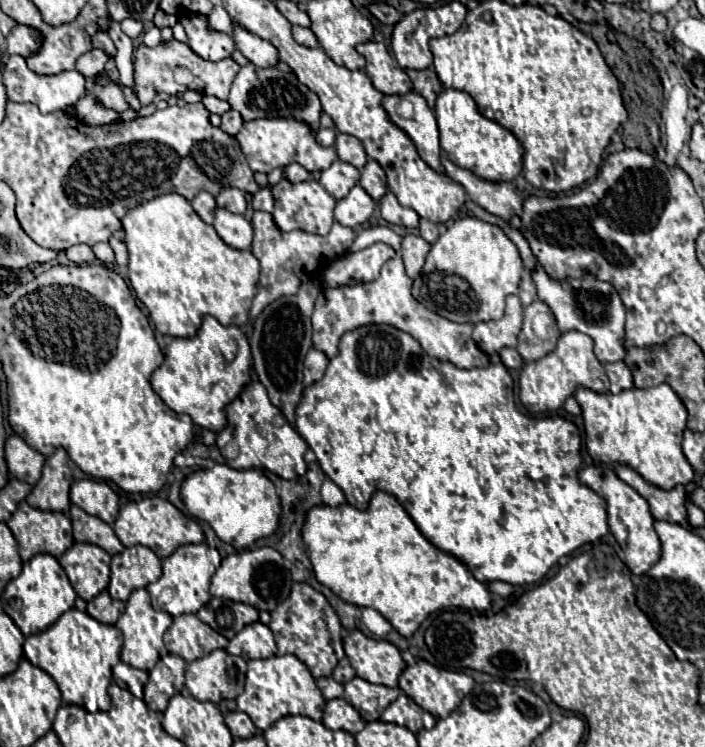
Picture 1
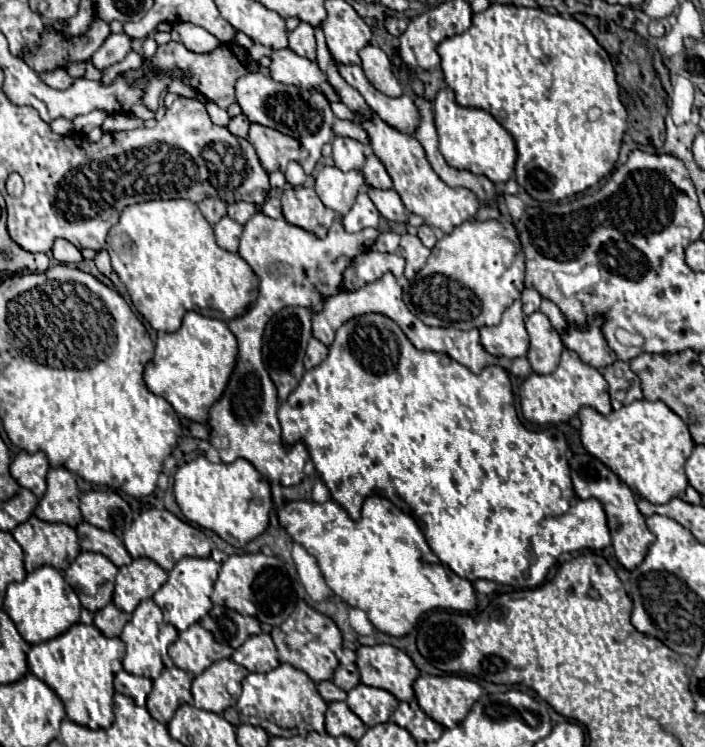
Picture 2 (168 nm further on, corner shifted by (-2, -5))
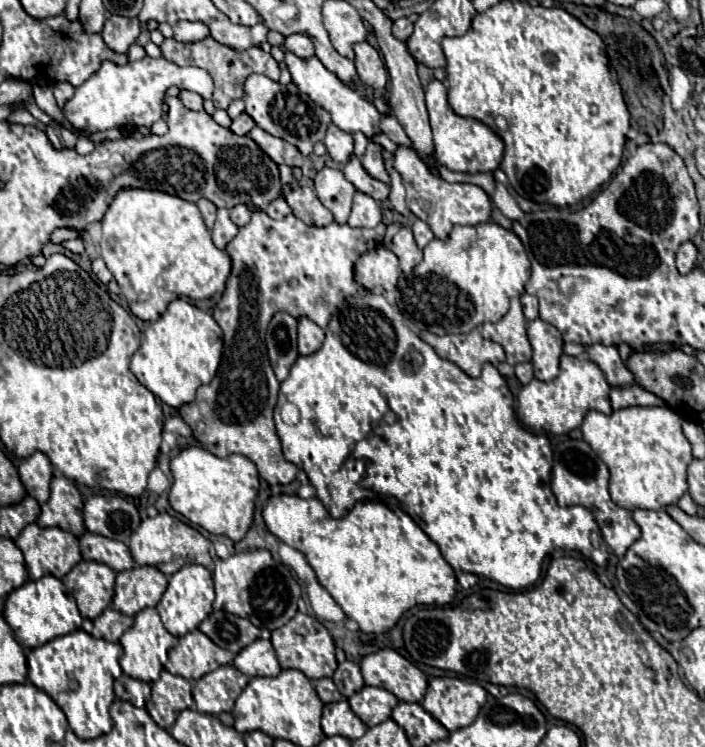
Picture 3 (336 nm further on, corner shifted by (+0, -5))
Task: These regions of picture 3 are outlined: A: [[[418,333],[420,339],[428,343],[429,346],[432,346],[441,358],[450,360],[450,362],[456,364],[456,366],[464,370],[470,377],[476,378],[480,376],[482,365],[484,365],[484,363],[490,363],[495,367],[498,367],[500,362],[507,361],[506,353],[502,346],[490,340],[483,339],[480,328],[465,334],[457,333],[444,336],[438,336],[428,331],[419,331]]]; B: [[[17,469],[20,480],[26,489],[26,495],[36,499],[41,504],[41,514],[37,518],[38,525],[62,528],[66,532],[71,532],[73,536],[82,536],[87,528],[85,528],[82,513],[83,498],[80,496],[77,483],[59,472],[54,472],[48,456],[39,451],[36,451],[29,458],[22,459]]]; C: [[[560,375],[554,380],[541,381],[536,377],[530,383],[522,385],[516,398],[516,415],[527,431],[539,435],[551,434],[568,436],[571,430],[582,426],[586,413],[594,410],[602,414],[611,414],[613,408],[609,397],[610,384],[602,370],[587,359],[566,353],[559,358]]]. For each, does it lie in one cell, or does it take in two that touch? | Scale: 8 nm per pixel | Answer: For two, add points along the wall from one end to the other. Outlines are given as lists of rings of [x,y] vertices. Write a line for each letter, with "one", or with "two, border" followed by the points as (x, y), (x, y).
A: one
B: two, border (54, 472), (49, 483), (49, 495), (43, 505)
C: one

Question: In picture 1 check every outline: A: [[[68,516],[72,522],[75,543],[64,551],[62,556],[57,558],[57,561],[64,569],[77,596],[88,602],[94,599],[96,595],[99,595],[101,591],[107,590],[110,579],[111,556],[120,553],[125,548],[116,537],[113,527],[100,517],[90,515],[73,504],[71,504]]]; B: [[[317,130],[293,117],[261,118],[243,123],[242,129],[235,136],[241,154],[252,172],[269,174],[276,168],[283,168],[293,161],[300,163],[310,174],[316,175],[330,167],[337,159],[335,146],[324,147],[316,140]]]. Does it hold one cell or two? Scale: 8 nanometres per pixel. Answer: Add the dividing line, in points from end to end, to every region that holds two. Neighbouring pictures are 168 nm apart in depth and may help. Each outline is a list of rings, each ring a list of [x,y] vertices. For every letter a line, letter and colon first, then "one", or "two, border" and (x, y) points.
A: two, border (75, 541), (92, 542), (104, 548), (111, 555)
B: one

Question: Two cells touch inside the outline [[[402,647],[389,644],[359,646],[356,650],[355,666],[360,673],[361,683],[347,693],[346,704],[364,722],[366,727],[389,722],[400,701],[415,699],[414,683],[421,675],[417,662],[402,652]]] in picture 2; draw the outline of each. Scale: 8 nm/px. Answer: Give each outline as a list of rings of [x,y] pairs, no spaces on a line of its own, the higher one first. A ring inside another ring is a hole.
[[[389,644],[359,646],[355,666],[361,683],[387,690],[399,701],[415,699],[414,683],[422,672],[402,650]]]
[[[360,683],[347,693],[346,704],[366,727],[389,722],[400,701],[387,690]]]

